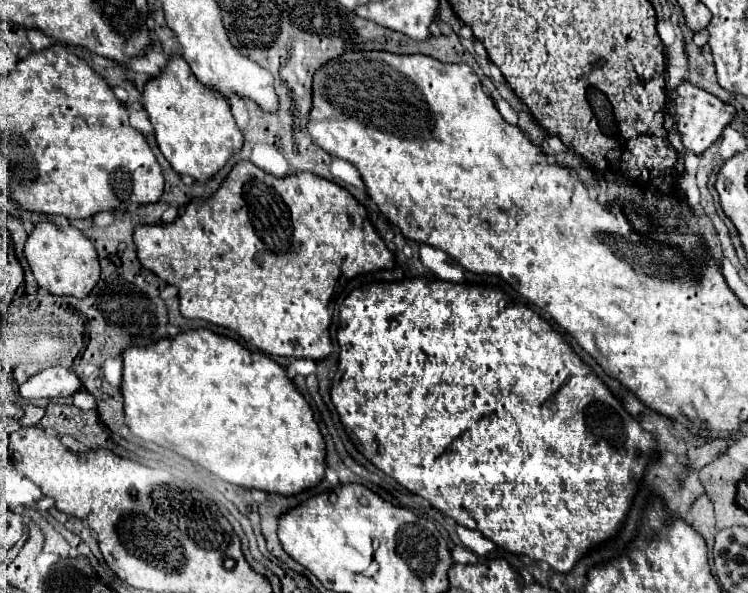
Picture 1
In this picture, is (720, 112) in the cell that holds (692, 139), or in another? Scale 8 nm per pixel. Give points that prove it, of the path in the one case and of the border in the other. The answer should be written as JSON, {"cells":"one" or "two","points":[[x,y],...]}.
{"cells":"one","points":[[700,119]]}

